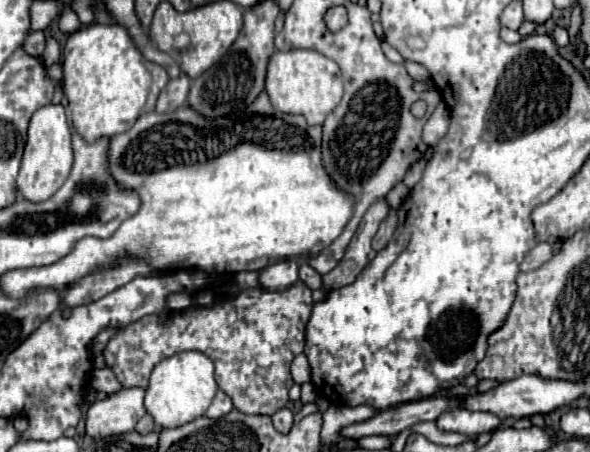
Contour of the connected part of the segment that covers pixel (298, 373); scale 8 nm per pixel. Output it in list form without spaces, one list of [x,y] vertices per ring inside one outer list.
[[[305,354],[295,356],[295,360],[291,362],[291,376],[297,384],[305,384],[311,380],[311,370],[309,370],[309,362]]]

